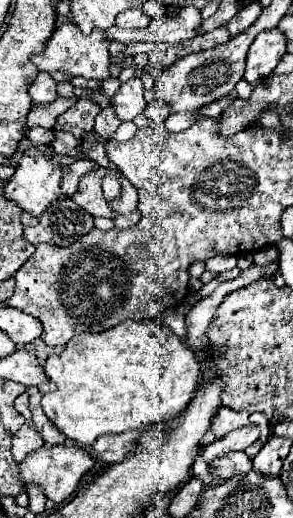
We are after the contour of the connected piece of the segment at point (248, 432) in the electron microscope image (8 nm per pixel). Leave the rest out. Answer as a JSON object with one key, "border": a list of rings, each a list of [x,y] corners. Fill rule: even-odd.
{"border":[[[254,423],[246,425],[244,429],[236,429],[230,435],[214,441],[212,445],[202,449],[202,457],[206,459],[206,463],[210,463],[210,459],[214,459],[218,453],[228,453],[228,451],[244,451],[248,445],[252,445],[256,439],[260,437],[260,427],[256,427]]]}

